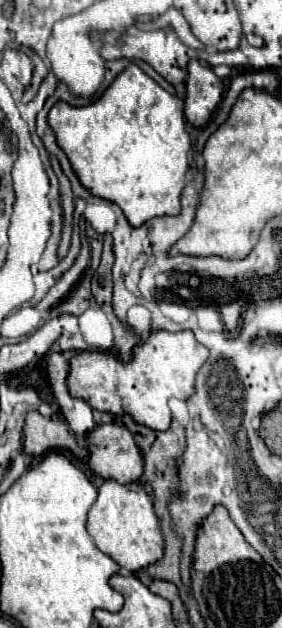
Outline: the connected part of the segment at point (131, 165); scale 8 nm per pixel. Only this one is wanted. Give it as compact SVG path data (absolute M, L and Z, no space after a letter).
M129 64L123 68L109 88L87 106L69 106L57 102L47 116L47 122L55 134L59 148L67 154L73 172L77 174L83 188L93 196L117 204L133 228L145 224L157 216L177 216L181 210L181 190L185 186L185 172L189 168L191 140L185 130L183 100L165 92L153 82L139 66Z

